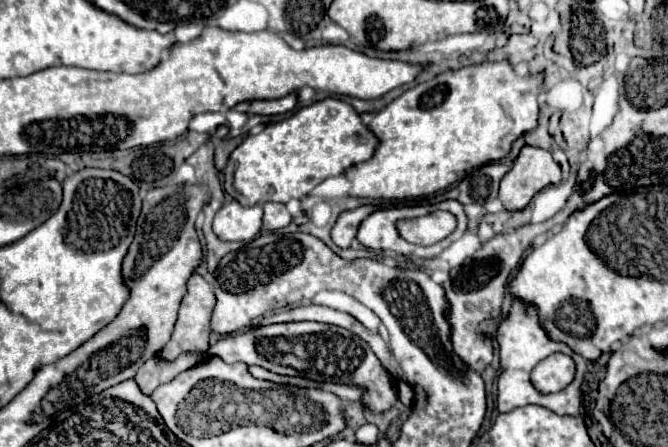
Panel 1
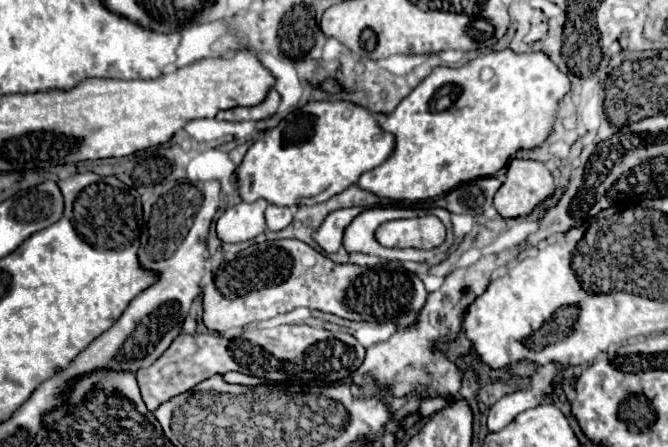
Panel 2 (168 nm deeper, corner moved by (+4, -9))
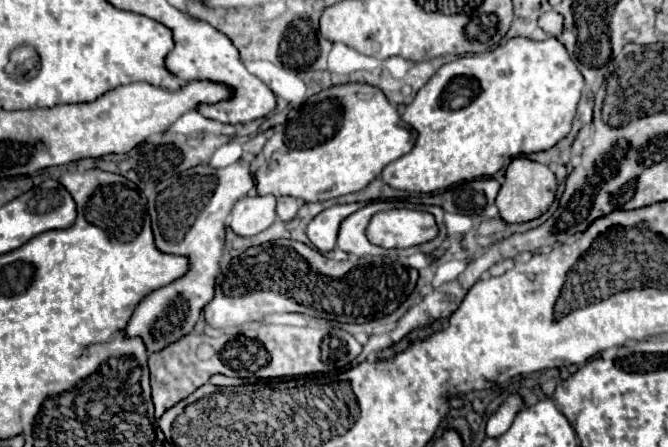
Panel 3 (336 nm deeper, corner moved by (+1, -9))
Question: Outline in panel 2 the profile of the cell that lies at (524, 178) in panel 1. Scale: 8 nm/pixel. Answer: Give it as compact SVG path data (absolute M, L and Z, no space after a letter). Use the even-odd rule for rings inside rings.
M513 158L507 166L507 180L495 194L495 208L503 218L527 216L553 190L553 176L543 162Z

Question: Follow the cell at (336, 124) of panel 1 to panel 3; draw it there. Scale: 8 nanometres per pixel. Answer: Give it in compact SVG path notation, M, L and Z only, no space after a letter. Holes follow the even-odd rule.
M344 84L332 86L310 96L300 108L288 114L284 124L284 136L280 136L280 128L274 132L270 140L266 140L262 148L264 164L256 170L256 190L260 196L292 196L304 202L324 202L330 198L338 198L350 192L362 190L370 180L378 178L382 168L400 156L408 154L414 146L416 134L400 120L400 114L394 104L386 100L382 90L368 84Z

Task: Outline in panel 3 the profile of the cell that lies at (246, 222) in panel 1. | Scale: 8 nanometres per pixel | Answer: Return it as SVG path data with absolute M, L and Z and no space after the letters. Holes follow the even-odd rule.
M246 196L232 208L230 228L238 236L254 236L270 228L276 222L276 198L274 196Z

